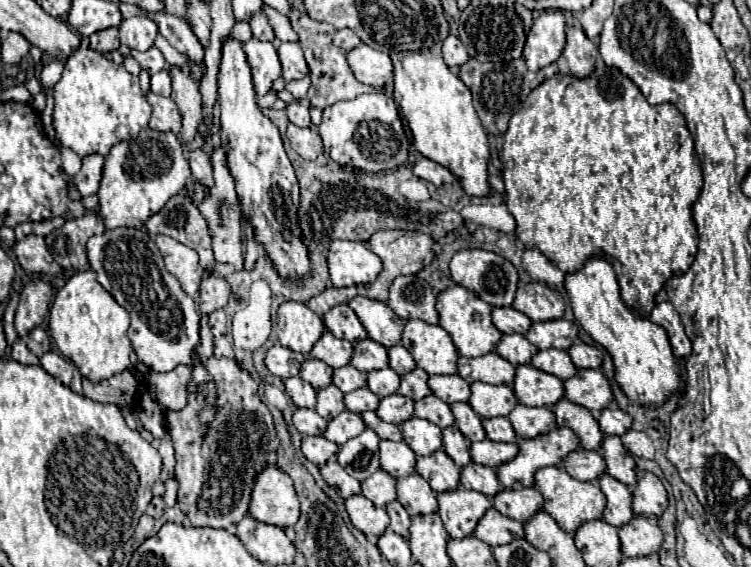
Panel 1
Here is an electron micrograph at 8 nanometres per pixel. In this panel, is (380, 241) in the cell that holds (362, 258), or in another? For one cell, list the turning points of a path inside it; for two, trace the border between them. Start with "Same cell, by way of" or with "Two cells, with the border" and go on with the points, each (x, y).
Two cells, with the border (352, 288), (355, 285), (372, 283), (379, 276), (383, 268), (383, 262), (368, 248), (366, 242)

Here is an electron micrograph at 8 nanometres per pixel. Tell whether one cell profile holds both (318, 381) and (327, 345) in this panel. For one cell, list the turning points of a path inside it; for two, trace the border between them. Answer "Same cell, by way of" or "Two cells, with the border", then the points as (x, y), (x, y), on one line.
Two cells, with the border (308, 358), (324, 361), (325, 363), (327, 363), (327, 365), (329, 365), (329, 367), (332, 367), (334, 370)

